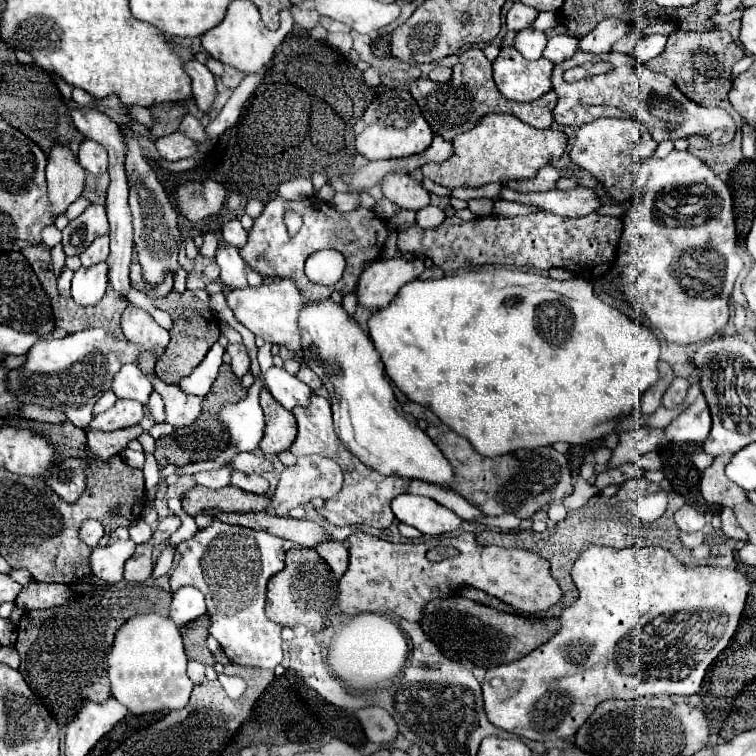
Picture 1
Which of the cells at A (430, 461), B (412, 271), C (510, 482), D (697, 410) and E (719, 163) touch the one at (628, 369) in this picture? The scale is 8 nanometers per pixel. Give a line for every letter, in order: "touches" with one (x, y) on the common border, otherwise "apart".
A: touches (379, 356)
B: touches (394, 297)
C: touches (483, 454)
D: apart
E: apart

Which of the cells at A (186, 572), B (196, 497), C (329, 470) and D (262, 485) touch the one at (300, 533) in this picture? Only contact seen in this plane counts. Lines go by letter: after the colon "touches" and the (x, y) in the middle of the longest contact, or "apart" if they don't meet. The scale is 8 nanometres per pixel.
A: touches (249, 528)
B: touches (242, 512)
C: touches (278, 515)
D: apart

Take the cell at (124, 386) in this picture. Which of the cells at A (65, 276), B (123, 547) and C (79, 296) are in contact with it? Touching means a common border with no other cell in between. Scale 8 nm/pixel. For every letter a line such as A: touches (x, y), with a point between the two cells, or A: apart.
A: apart
B: apart
C: apart

